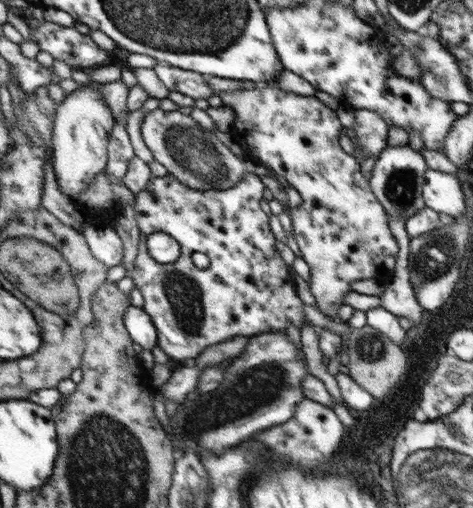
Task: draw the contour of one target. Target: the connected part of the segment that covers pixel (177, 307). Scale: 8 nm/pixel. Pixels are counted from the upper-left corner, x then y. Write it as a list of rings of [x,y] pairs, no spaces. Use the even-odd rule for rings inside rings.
[[[247,172],[237,185],[223,191],[199,191],[196,188],[187,187],[186,184],[175,179],[175,176],[167,174],[163,177],[152,177],[147,182],[143,191],[134,194],[133,213],[137,228],[139,228],[139,241],[137,245],[138,253],[133,270],[129,272],[129,276],[133,280],[134,287],[142,296],[141,309],[150,317],[151,323],[153,323],[153,327],[155,328],[156,346],[163,350],[163,353],[165,353],[169,359],[175,361],[193,359],[210,345],[227,341],[235,336],[250,337],[271,331],[285,331],[289,325],[293,325],[293,327],[297,327],[299,330],[304,321],[306,321],[305,312],[301,309],[303,305],[301,305],[301,301],[297,299],[297,295],[295,295],[295,291],[293,291],[293,285],[291,285],[291,279],[289,279],[289,275],[287,275],[287,265],[281,261],[279,252],[275,251],[275,239],[273,239],[271,231],[269,231],[269,219],[267,219],[267,215],[259,209],[261,191],[263,191],[263,185],[261,185],[260,176],[256,173]],[[152,233],[166,233],[171,239],[175,239],[175,243],[179,245],[179,258],[177,258],[175,262],[161,264],[151,259],[149,253],[146,251],[146,239],[149,235],[152,235]],[[193,253],[202,253],[207,257],[209,260],[207,268],[197,269],[193,266],[191,262],[191,255]]]

